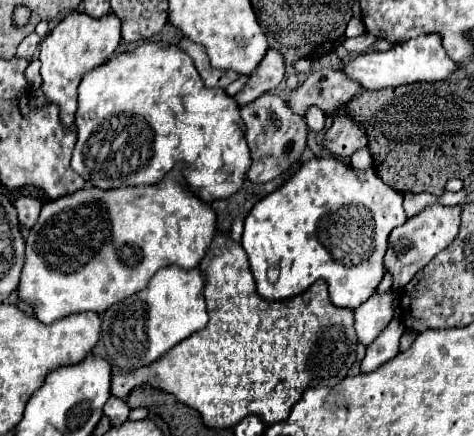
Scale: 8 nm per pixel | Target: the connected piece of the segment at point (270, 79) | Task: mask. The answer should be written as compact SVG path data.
M269 49L265 59L259 63L259 67L251 73L249 83L243 87L243 91L237 93L239 105L251 103L253 99L261 97L267 91L275 91L281 81L285 79L285 61L283 55L275 49Z

